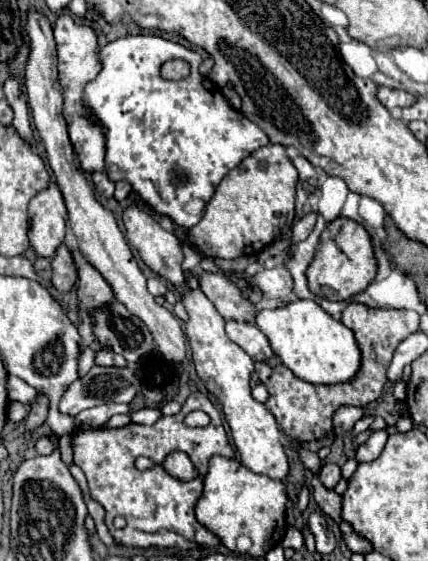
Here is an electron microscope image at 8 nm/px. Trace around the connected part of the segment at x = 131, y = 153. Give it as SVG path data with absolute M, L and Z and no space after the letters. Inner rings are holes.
M149 34L125 36L103 46L99 62L99 74L85 86L83 106L89 110L89 118L105 132L105 172L109 180L129 182L133 192L157 214L169 216L177 226L189 230L203 218L203 208L223 176L237 168L251 152L269 144L267 134L235 110L217 84L199 74L201 56L177 42ZM175 58L189 62L189 76L177 82L161 78L161 66Z

